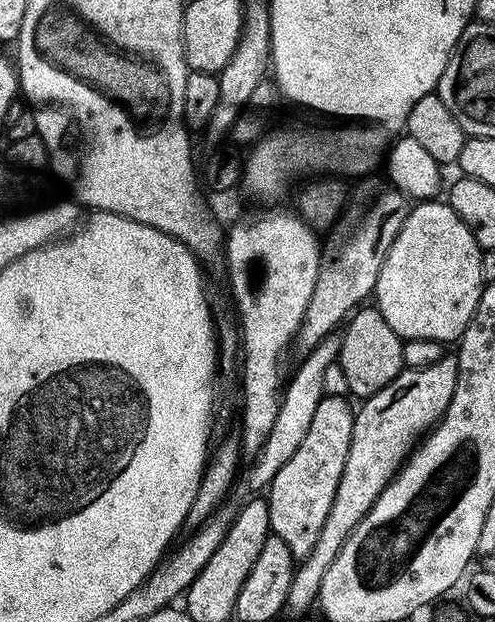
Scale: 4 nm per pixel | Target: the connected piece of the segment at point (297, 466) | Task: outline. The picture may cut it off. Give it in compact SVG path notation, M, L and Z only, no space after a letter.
M322 397L302 445L286 465L275 473L267 486L271 532L282 539L286 547L290 547L296 559L303 559L314 551L314 543L318 543L318 531L322 531L322 523L326 523L326 515L330 515L330 503L334 503L334 491L338 491L342 467L346 467L346 455L350 451L354 427L354 409L346 402L344 397Z

